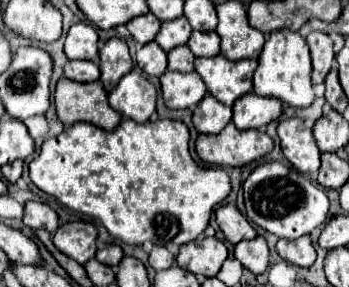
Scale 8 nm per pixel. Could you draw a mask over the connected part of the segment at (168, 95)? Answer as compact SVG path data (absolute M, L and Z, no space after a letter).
M164 72L160 84L168 108L192 108L206 96L206 84L196 72Z

